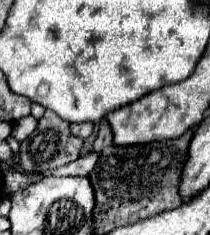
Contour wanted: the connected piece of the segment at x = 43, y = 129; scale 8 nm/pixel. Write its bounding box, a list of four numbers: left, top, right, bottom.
[20,111,82,171]

